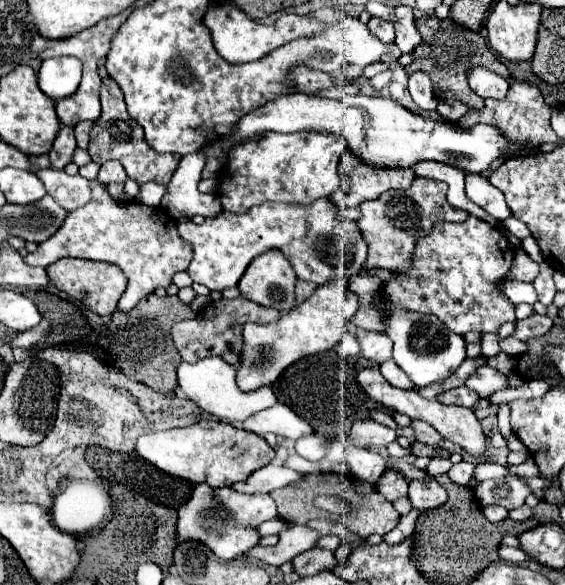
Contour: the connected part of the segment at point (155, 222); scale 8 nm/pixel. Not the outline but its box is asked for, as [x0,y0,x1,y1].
[24,181,192,311]

